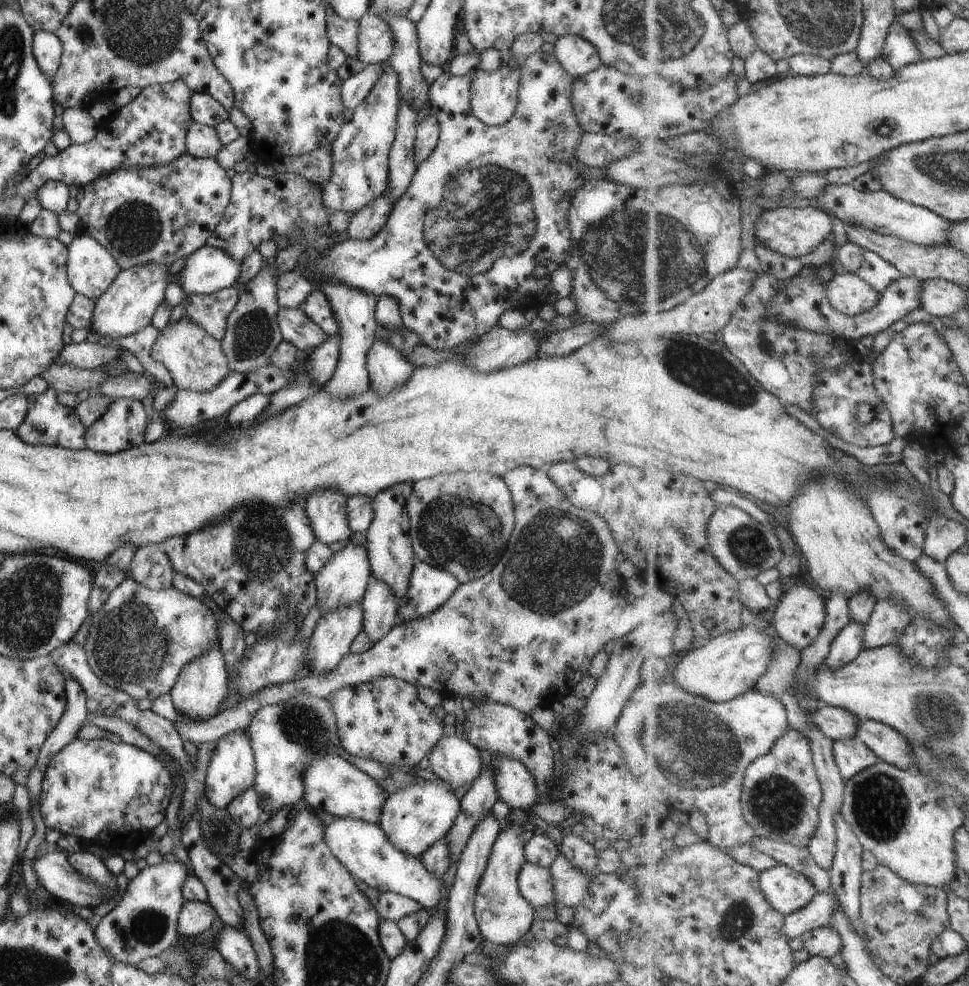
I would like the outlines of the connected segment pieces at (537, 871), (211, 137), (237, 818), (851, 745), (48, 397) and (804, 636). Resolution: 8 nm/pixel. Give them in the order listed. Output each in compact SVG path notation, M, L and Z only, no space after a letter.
M527 861L519 867L517 873L519 892L535 910L544 904L552 903L556 906L548 872L548 868Z
M192 122L185 134L185 153L193 157L215 157L223 147L214 127Z
M251 786L233 797L224 809L242 829L248 829L263 817L259 803L259 796Z
M859 737L834 741L834 756L846 781L882 762Z
M46 388L41 394L27 395L29 406L27 406L27 414L25 420L14 431L14 434L23 443L29 445L41 446L57 446L63 449L86 449L84 435L86 429L77 420L73 409L62 406L55 400L56 391L53 388Z
M788 582L788 589L781 602L778 602L774 610L774 617L771 624L774 632L781 637L786 643L795 647L801 654L808 646L811 646L816 638L824 630L826 623L827 600L821 598L813 588L808 588L803 584L799 586L799 582Z

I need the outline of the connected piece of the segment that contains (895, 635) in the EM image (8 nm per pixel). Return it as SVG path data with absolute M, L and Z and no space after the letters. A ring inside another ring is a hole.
M877 601L873 615L864 628L864 648L895 645L908 630L913 618L907 606L890 601Z

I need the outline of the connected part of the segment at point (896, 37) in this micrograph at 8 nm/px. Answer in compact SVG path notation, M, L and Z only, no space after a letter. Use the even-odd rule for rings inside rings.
M898 21L893 22L889 28L882 57L891 64L895 72L923 60L917 42L909 34L909 30Z

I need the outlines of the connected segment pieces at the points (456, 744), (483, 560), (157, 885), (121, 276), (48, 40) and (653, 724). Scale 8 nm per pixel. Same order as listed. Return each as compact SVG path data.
M455 734L449 736L442 735L428 752L427 758L431 772L442 781L448 782L453 790L463 784L470 787L482 769L482 762L477 748L469 744L469 741L465 740L465 738Z
M453 472L416 480L407 496L405 510L415 560L450 572L459 585L493 568L514 523L509 487L502 477L481 472Z
M173 859L162 861L155 866L146 865L136 876L128 880L125 892L115 907L101 917L98 924L93 923L96 943L113 962L135 966L144 958L162 956L173 944L179 936L176 933L176 920L185 901L181 896L181 885L187 875L191 875L191 871L187 870L181 861Z
M149 262L145 265L133 266L120 270L109 287L95 299L95 308L91 316L90 328L107 340L129 336L150 324L153 313L164 300L164 289L169 283L166 268Z
M35 31L32 39L32 52L37 67L48 77L54 75L60 66L61 42L54 33Z
M674 680L663 684L640 684L625 702L619 718L611 728L611 736L621 747L630 773L643 785L662 786L668 803L675 803L689 814L701 812L710 826L708 840L720 849L746 845L759 837L745 820L742 807L746 770L759 757L768 755L776 742L788 732L785 705L776 696L755 689L726 703L712 703L683 690Z

